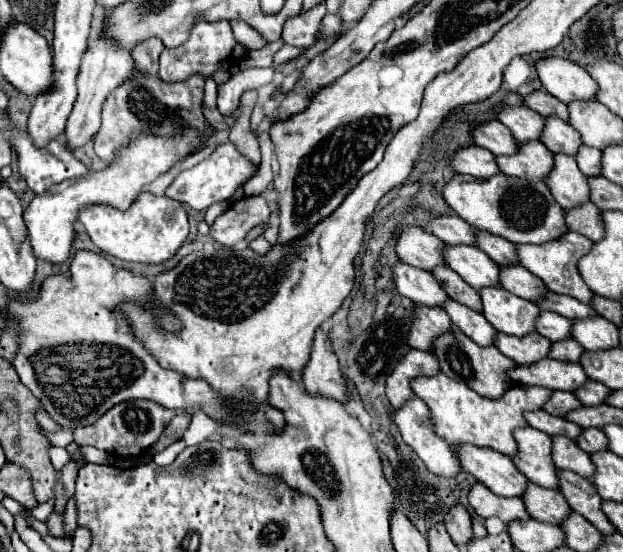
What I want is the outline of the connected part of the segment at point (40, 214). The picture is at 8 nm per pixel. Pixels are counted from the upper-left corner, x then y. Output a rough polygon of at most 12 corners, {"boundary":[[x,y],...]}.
{"boundary":[[195,129],[135,133],[107,169],[57,183],[23,213],[35,257],[63,263],[81,207],[127,209]]}

